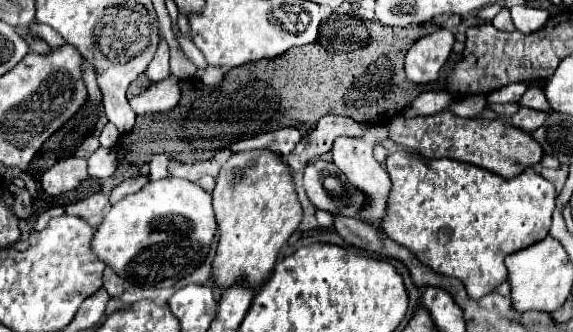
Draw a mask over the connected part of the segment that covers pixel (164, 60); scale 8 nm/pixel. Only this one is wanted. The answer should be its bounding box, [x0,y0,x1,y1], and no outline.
[144,40,170,82]

